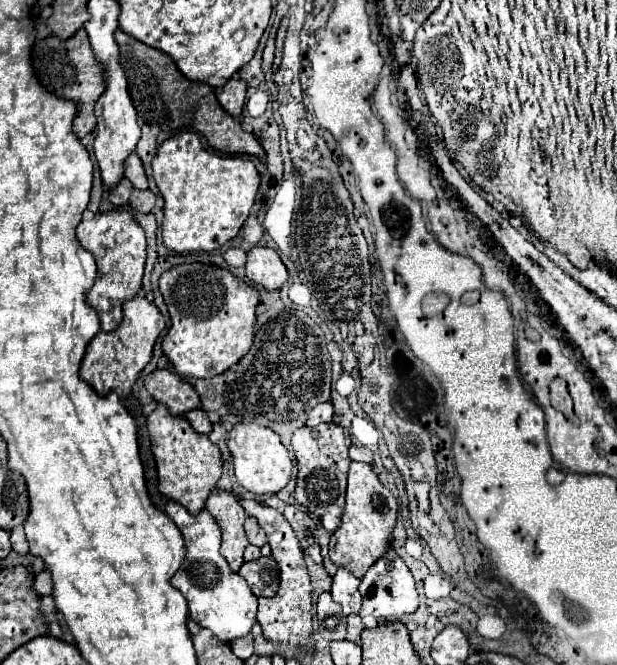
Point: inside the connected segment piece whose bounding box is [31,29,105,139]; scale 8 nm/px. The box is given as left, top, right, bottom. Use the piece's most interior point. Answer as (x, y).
(67, 69)

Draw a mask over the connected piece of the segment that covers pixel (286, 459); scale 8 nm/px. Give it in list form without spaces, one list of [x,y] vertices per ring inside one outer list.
[[[239,423],[233,427],[227,447],[233,457],[233,469],[237,481],[255,495],[267,495],[281,491],[291,479],[291,457],[289,451],[281,445],[279,435],[257,423]]]

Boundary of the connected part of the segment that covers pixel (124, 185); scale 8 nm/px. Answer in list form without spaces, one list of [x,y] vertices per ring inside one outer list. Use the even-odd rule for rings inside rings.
[[[123,177],[123,179],[117,183],[117,187],[113,187],[113,189],[107,189],[107,191],[105,191],[105,199],[109,199],[115,207],[127,205],[129,195],[131,195],[131,189],[133,189],[133,185],[129,183],[129,179],[125,179],[125,177]]]

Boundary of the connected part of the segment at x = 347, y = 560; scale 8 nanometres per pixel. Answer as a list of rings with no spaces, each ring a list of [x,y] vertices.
[[[353,461],[349,467],[349,485],[345,495],[345,511],[341,515],[341,527],[331,535],[329,557],[337,567],[349,569],[355,577],[363,577],[367,569],[387,551],[391,531],[397,517],[397,499],[379,481],[369,463]]]

